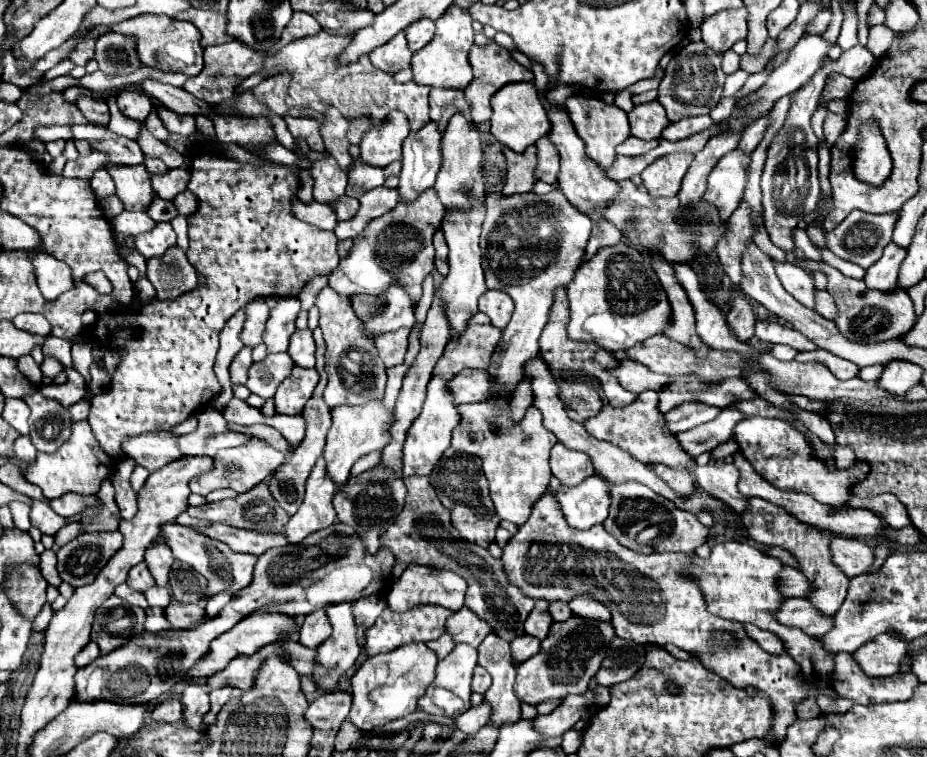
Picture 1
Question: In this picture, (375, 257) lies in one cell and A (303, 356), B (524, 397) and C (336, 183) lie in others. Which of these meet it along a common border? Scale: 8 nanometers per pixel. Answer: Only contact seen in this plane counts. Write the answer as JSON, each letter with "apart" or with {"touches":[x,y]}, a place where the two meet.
{"A":"apart","B":"apart","C":"apart"}

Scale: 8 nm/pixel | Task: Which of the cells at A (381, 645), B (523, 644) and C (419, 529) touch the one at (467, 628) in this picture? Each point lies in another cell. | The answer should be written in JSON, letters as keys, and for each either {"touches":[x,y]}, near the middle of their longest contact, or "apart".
{"A":{"touches":[445,621]},"B":"apart","C":{"touches":[480,617]}}

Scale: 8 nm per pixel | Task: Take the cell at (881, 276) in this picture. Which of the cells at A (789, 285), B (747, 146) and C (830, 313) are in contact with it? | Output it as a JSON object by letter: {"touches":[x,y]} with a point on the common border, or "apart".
{"A":"apart","B":"apart","C":"apart"}

